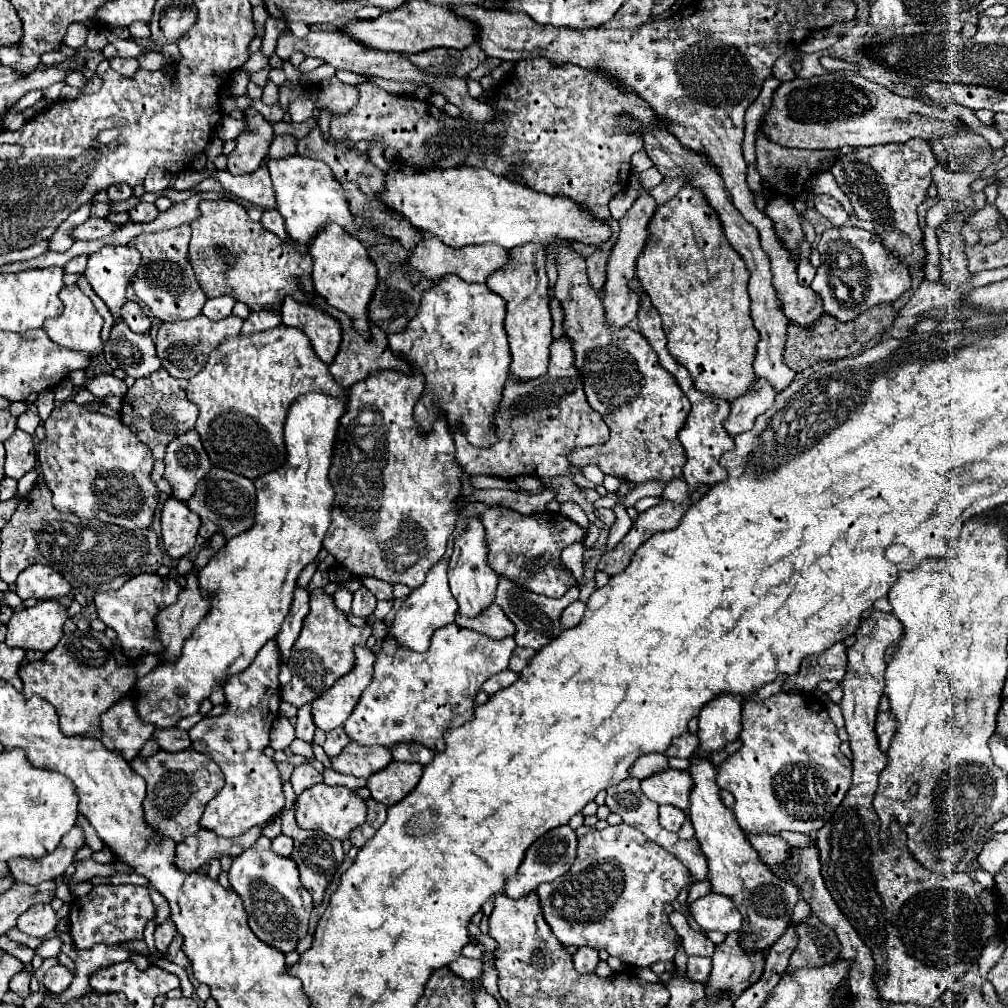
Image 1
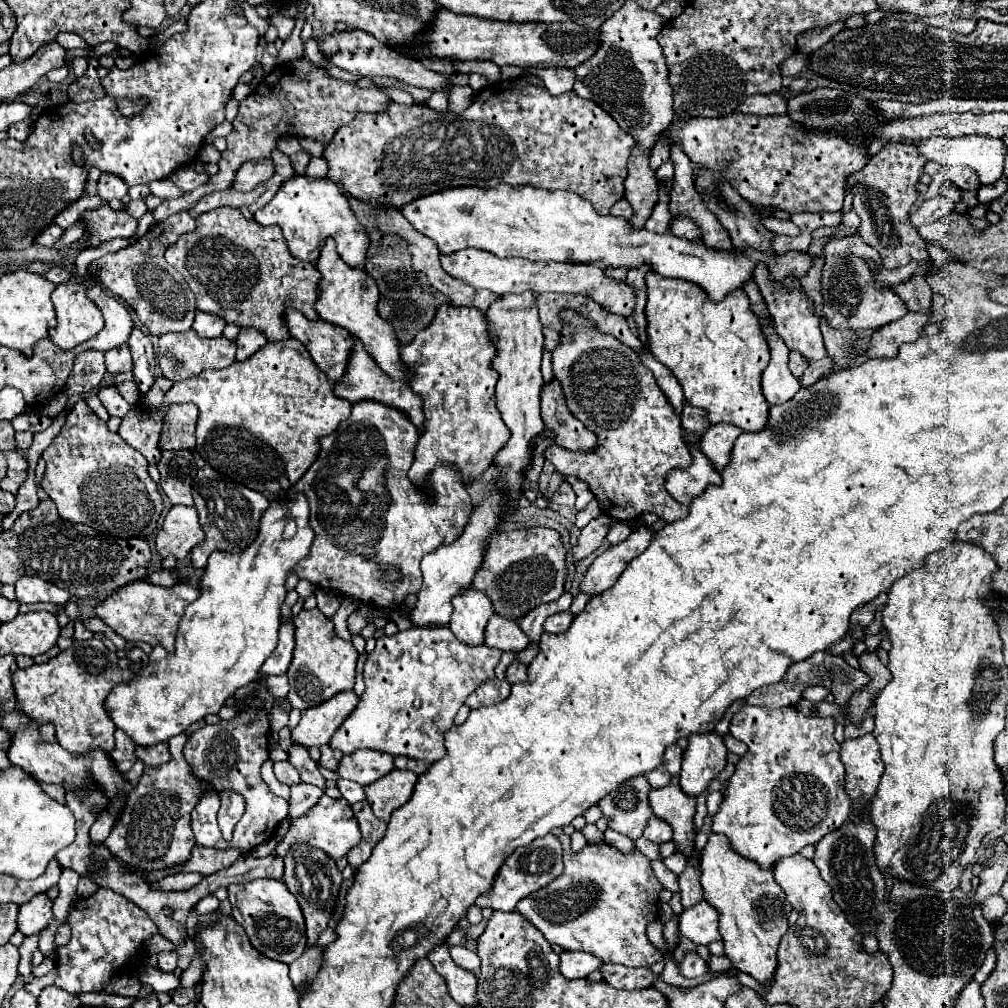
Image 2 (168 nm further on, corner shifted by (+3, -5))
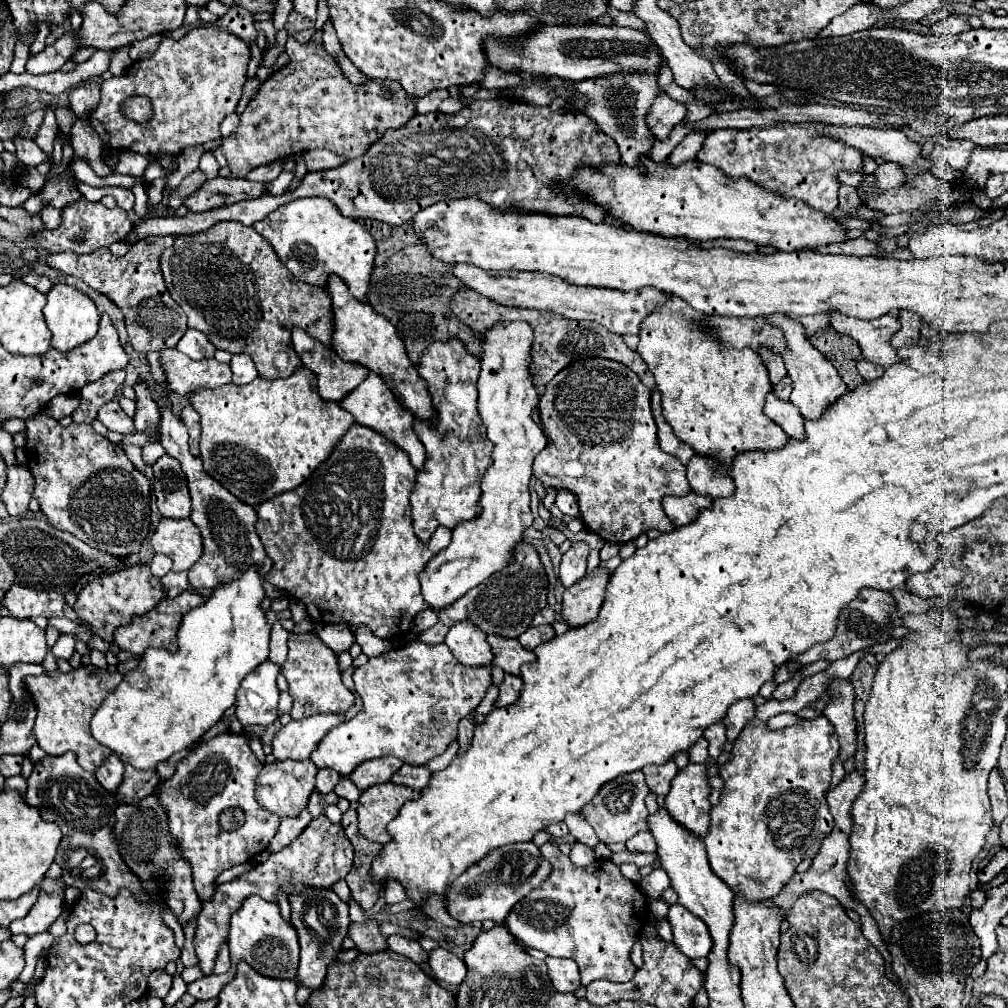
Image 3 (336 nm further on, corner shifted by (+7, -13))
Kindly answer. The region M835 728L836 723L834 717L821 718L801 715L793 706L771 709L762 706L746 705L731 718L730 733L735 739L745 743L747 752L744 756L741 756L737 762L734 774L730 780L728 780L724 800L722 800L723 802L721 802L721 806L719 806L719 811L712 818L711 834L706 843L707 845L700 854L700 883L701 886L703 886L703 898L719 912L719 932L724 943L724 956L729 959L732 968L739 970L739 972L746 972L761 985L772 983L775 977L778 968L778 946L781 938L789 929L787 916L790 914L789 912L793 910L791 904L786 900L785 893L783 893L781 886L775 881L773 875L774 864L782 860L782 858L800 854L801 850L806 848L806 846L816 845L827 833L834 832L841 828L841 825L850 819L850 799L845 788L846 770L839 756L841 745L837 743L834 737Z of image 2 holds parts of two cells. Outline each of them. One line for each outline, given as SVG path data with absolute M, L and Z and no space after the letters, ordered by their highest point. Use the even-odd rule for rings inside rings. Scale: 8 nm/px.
M746 705L744 708L741 708L741 710L731 718L730 733L735 739L745 743L747 752L744 756L740 757L740 760L735 766L733 776L728 780L728 787L724 800L722 800L723 802L721 802L721 806L719 806L719 811L712 818L713 824L711 826L711 833L726 836L727 839L729 839L731 848L733 848L737 854L741 855L742 859L751 860L751 862L757 864L758 868L763 868L763 870L773 871L774 864L777 863L777 861L785 857L800 854L801 850L806 848L806 846L816 845L827 833L834 832L841 828L841 825L850 819L851 806L845 788L846 770L839 756L841 745L837 743L834 737L835 728L836 723L834 717L821 718L801 715L793 706L771 709L762 706Z
M711 833L700 854L703 898L719 912L719 932L724 943L724 956L732 968L746 972L759 984L772 983L778 968L778 946L789 929L788 914L793 910L773 871L758 868L751 860L742 859L731 848L729 839Z

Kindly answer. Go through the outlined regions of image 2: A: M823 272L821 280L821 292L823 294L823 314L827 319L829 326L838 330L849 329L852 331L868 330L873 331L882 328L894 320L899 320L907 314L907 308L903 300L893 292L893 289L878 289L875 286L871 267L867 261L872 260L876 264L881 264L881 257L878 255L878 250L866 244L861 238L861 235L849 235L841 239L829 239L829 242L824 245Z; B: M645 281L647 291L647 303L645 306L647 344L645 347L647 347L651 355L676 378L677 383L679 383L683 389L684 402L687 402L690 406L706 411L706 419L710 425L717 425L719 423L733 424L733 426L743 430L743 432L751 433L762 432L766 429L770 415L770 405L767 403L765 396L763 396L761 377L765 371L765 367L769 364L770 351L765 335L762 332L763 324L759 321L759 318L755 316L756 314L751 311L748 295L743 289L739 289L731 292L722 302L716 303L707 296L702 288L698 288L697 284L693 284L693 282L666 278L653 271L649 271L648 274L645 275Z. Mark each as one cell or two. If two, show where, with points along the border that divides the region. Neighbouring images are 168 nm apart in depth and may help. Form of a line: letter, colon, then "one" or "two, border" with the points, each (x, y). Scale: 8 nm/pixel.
A: one
B: one

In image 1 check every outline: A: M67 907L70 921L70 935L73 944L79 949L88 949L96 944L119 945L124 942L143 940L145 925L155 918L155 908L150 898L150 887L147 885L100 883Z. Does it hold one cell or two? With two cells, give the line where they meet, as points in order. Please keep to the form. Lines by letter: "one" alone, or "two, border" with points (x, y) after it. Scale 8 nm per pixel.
A: one

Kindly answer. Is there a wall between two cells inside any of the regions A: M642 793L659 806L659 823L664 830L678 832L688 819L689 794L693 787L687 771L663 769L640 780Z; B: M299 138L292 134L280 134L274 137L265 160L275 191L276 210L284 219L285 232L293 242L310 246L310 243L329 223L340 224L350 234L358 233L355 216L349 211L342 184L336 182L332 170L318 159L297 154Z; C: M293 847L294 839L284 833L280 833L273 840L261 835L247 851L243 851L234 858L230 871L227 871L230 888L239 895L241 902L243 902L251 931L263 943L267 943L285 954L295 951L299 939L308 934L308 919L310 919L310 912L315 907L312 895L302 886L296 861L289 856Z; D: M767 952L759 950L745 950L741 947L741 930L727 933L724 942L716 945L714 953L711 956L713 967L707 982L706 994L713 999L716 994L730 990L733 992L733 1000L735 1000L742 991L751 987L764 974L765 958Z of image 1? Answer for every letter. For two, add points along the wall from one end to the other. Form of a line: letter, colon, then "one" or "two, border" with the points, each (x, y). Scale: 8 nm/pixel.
A: two, border (658, 805), (667, 803), (677, 806), (686, 812)
B: two, border (296, 154), (281, 158), (266, 159)
C: two, border (271, 840), (271, 849), (275, 853), (288, 856)
D: one

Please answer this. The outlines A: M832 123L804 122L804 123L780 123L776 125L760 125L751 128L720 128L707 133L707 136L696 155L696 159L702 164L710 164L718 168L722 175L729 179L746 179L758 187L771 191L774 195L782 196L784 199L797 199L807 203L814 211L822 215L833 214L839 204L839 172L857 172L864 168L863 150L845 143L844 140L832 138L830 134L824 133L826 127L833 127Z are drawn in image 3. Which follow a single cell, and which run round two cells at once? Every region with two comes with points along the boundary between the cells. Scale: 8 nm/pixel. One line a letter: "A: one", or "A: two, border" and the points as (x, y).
A: one

